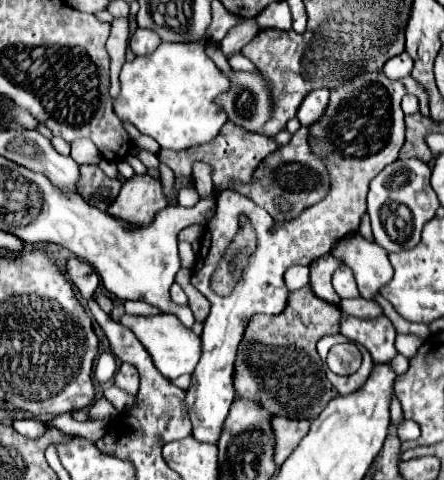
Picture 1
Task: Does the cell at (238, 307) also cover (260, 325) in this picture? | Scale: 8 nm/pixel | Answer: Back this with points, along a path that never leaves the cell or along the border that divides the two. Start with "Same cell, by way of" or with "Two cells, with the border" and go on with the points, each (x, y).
Two cells, with the border (236, 399), (233, 386), (234, 363), (245, 328), (249, 325), (251, 318), (257, 314), (280, 314), (285, 309), (290, 293)

